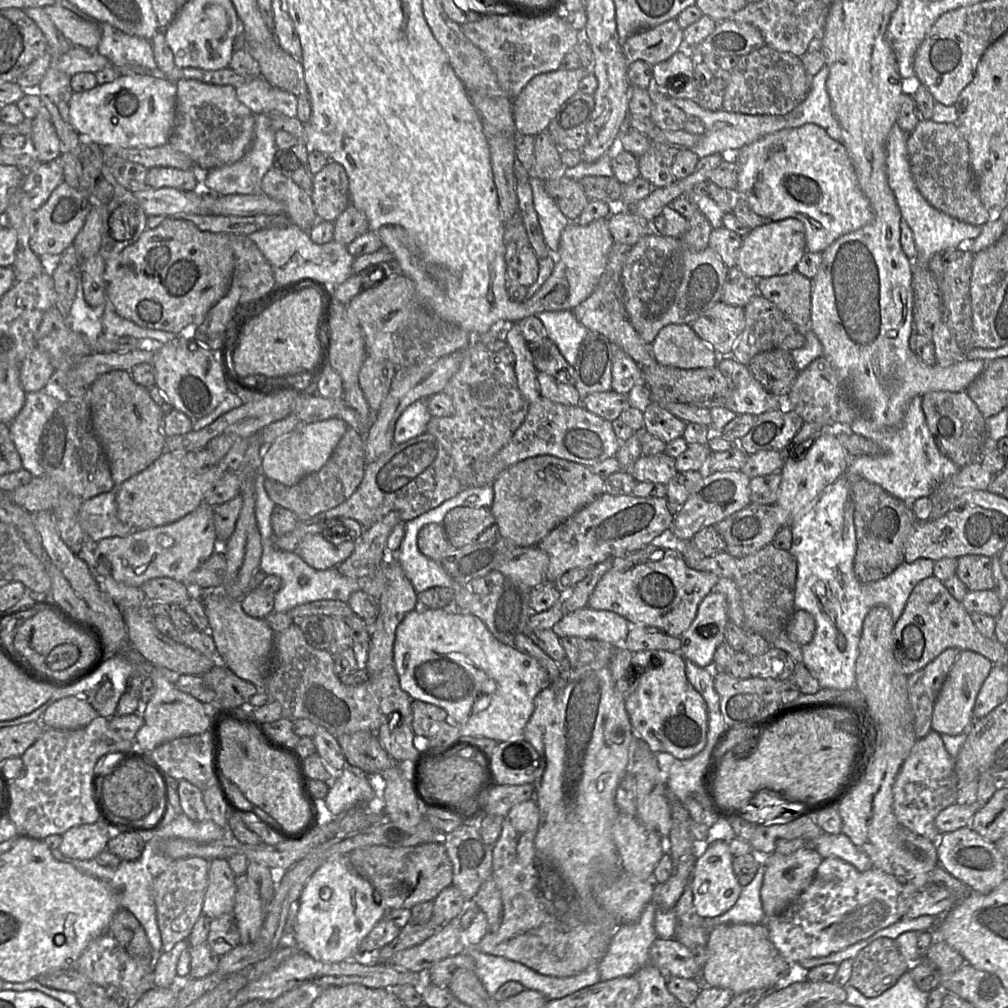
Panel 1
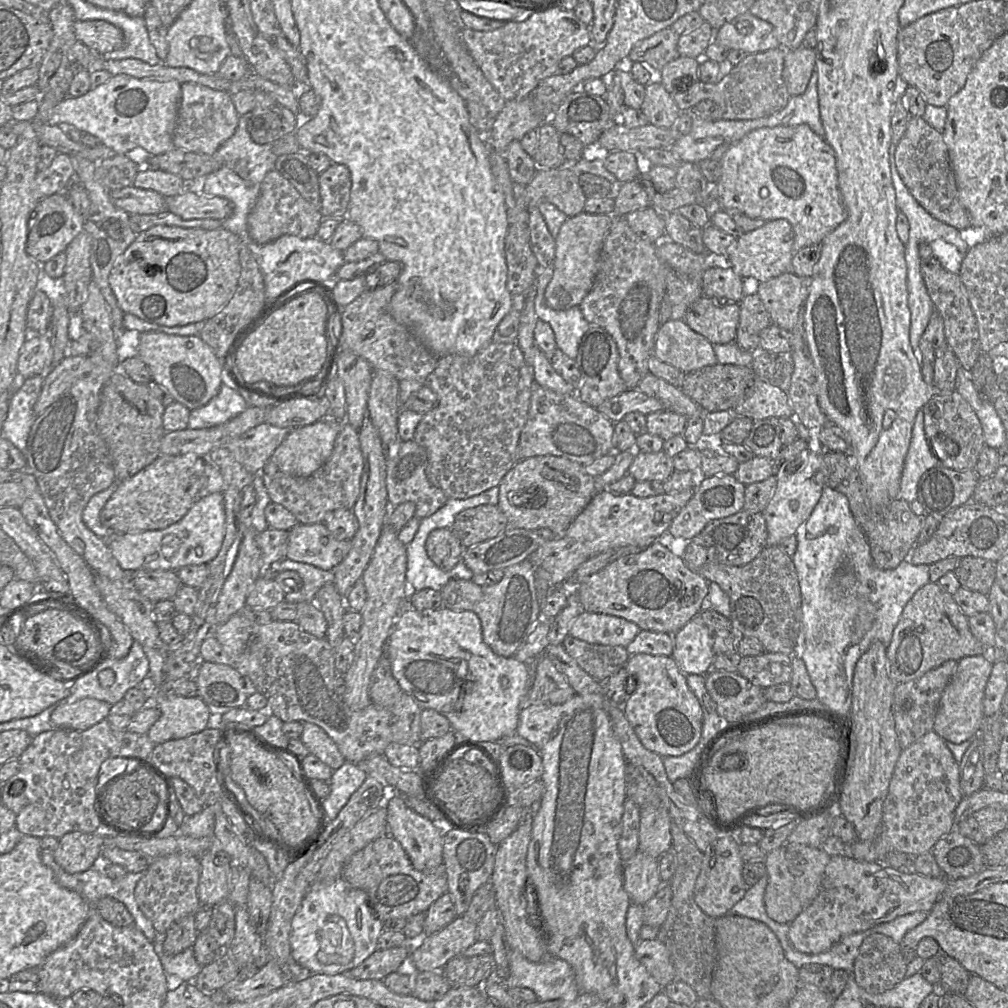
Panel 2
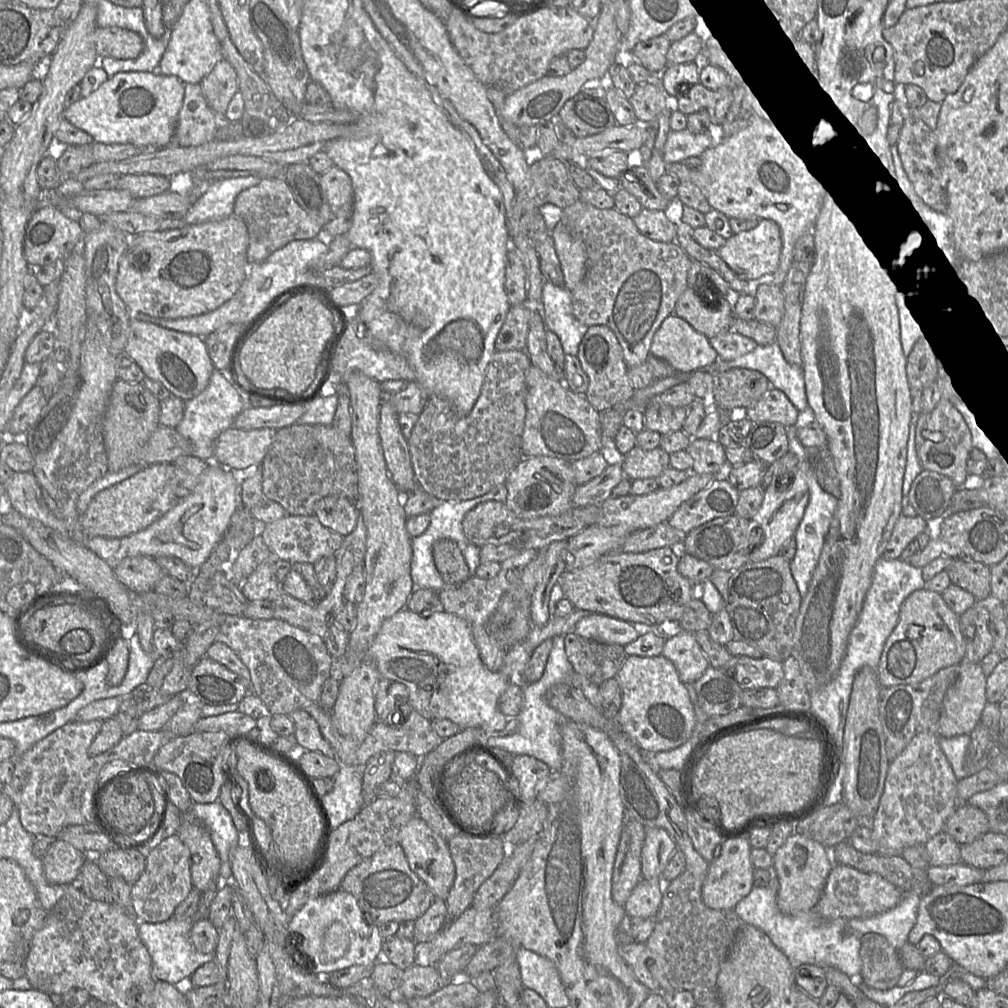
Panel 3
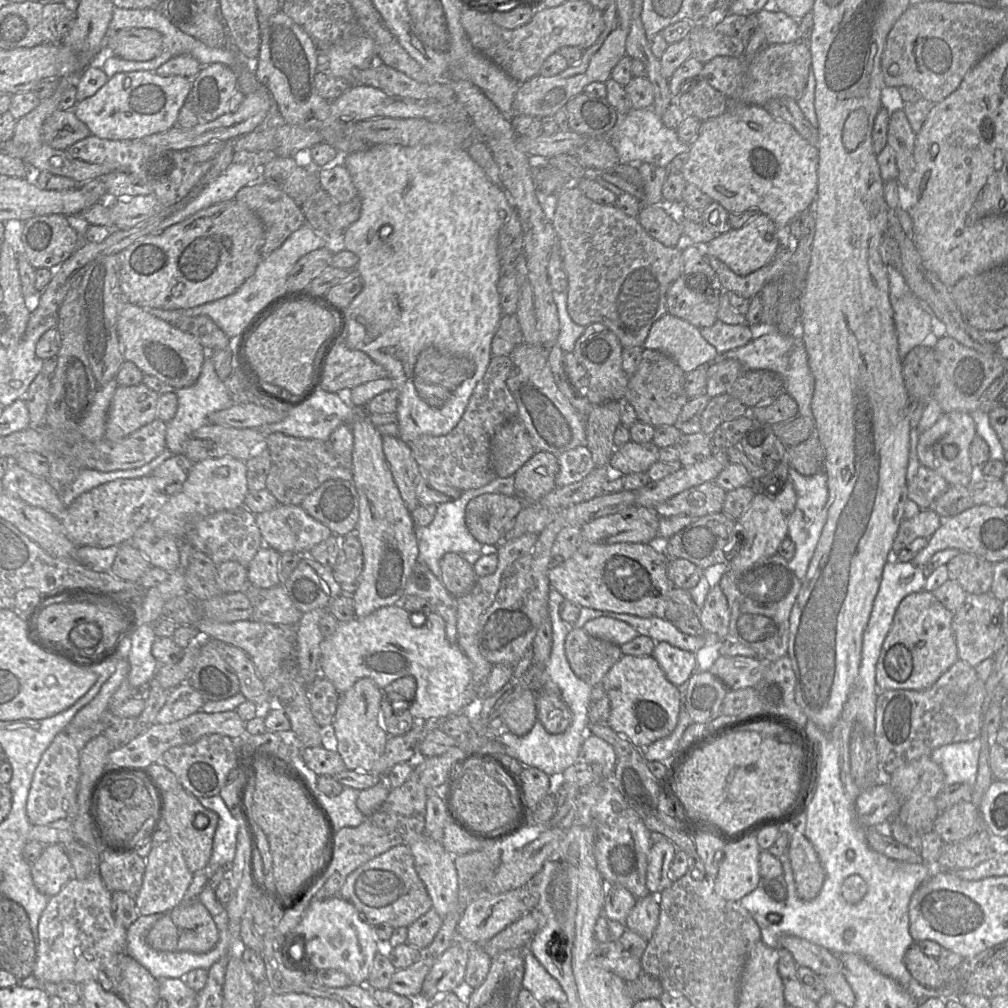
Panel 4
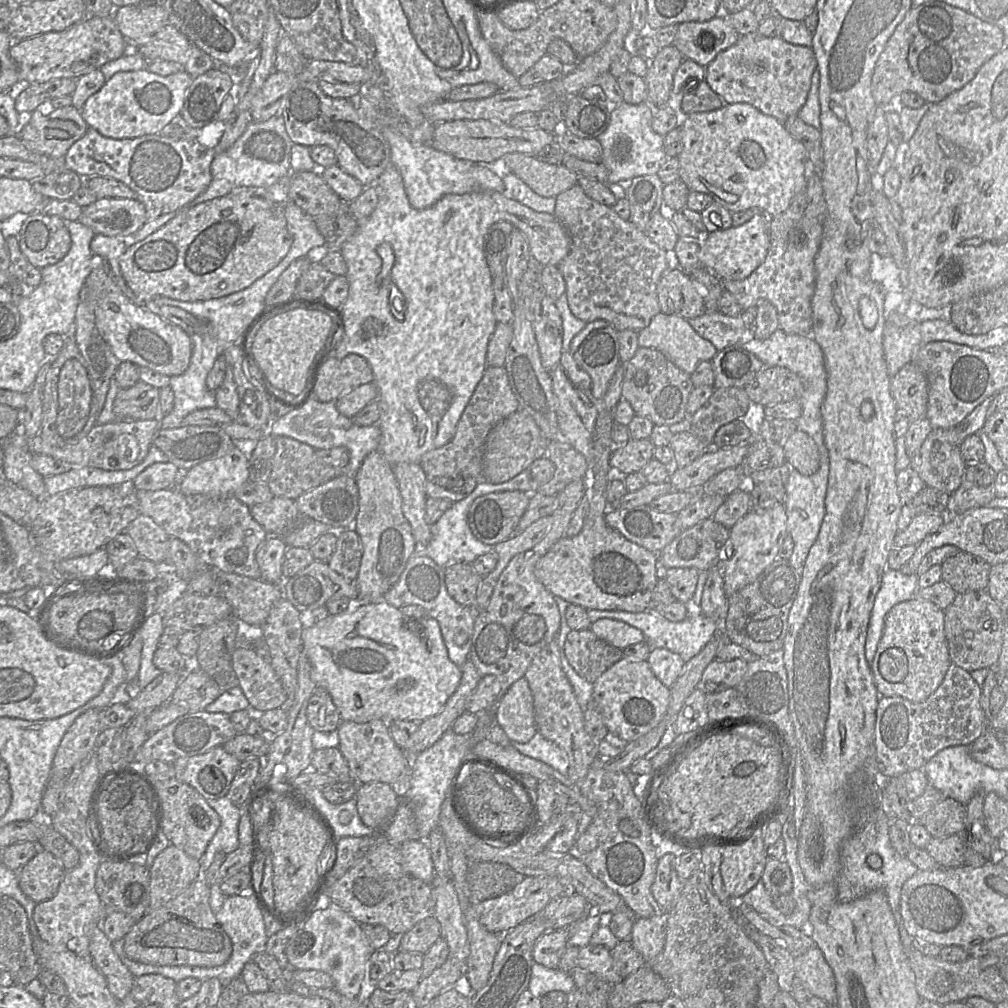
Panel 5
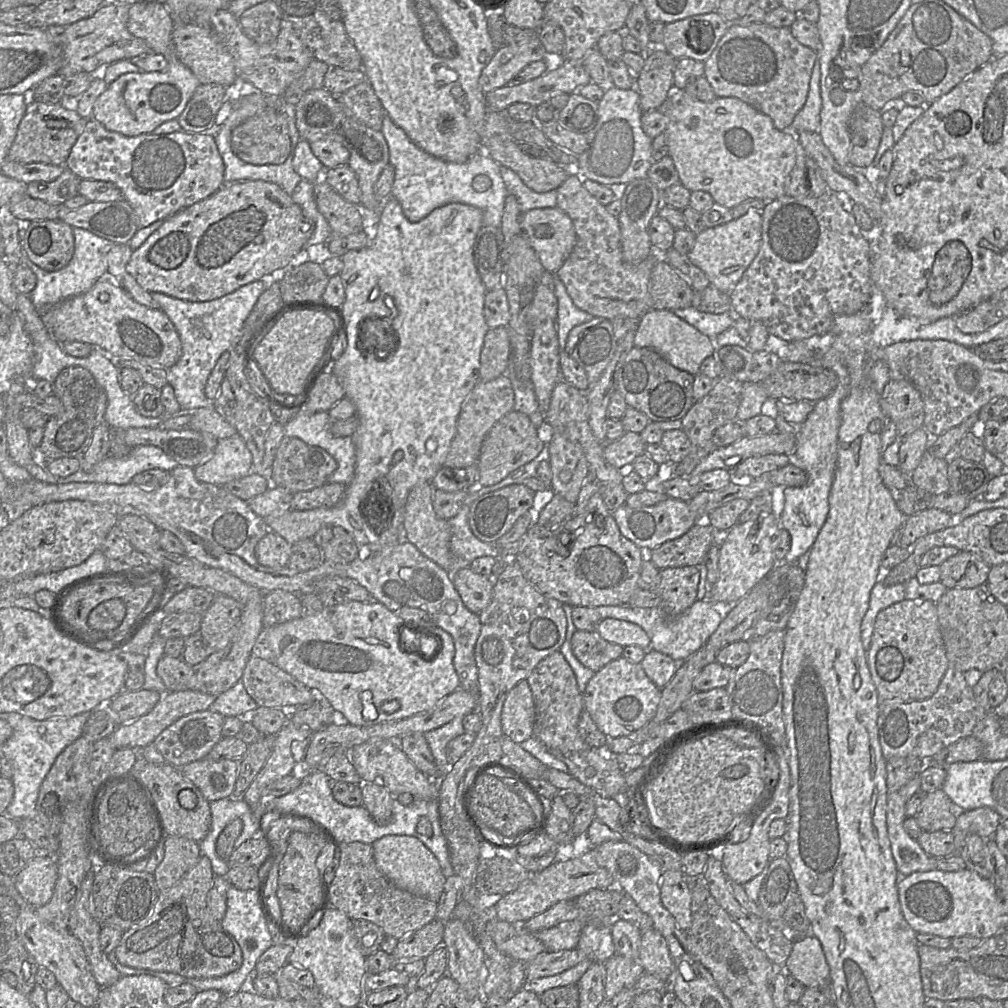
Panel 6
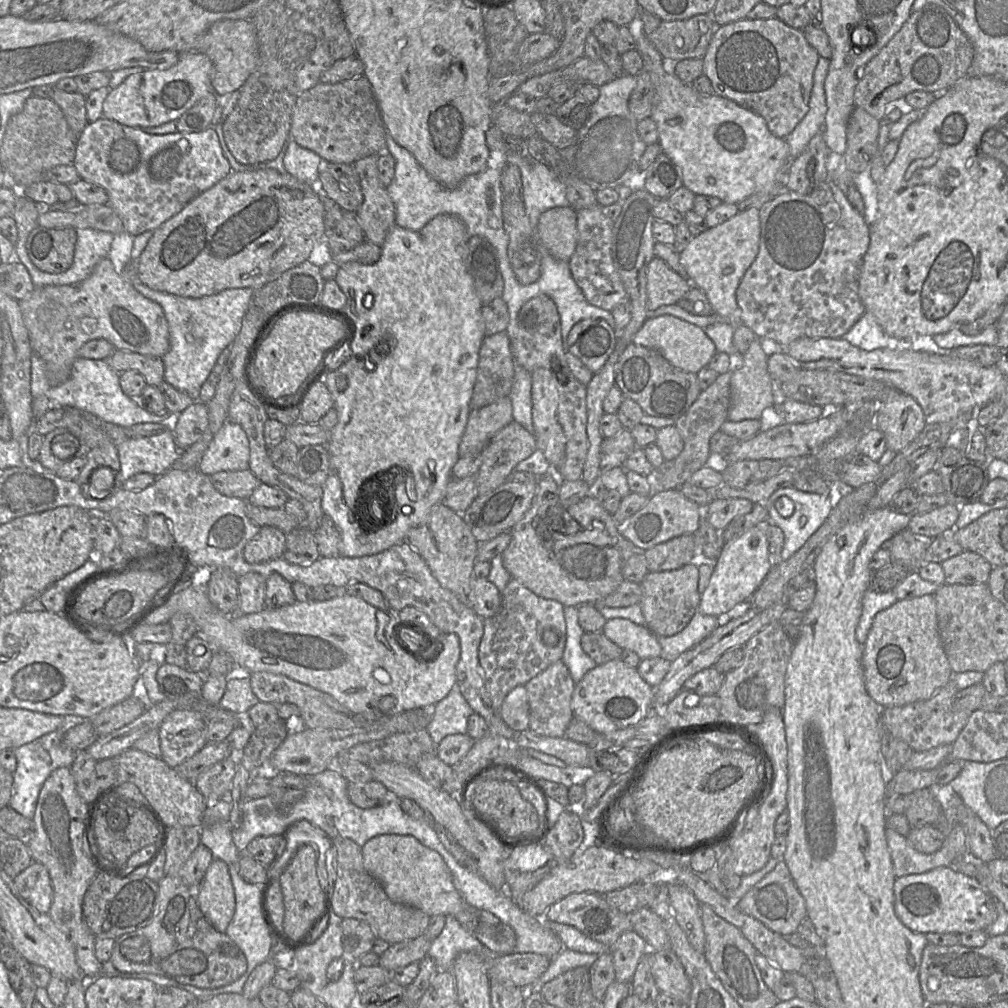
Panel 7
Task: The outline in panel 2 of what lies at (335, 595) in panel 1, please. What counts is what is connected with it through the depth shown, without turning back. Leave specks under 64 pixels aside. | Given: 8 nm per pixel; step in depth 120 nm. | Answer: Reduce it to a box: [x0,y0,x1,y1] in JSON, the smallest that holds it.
[270,558,334,603]

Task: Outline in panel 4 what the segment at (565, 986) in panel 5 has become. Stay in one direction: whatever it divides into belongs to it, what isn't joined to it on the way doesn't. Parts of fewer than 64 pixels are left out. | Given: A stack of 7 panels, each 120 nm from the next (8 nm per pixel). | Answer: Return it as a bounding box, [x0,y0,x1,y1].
[522,951,567,1005]

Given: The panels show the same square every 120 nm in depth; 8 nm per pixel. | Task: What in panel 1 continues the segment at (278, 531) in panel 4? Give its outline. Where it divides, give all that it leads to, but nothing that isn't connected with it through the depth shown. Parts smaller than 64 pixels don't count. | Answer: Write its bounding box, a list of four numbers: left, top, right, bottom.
[294,533,354,570]

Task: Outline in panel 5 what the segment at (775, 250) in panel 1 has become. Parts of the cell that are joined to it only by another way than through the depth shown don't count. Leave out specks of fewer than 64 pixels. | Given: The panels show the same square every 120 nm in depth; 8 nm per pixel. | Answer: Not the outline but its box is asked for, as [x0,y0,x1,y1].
[699,213,770,281]

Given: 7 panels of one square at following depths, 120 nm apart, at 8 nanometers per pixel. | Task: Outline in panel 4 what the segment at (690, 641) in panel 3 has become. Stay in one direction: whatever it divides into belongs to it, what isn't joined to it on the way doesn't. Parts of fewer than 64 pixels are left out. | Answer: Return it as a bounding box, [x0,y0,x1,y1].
[651,642,698,688]

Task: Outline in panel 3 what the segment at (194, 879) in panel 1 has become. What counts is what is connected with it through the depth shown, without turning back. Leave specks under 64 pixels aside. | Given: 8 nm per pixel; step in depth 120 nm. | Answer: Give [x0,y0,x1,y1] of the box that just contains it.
[131,834,192,923]

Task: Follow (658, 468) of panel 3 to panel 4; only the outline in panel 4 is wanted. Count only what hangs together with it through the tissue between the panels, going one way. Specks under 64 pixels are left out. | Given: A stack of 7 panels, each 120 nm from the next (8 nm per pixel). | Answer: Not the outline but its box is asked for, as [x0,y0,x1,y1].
[608,440,659,475]

